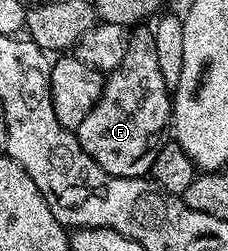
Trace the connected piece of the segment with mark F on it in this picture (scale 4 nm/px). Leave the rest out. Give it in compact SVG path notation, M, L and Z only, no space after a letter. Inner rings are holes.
M137 30L128 40L128 52L122 57L122 65L117 71L111 72L104 80L104 92L100 99L90 109L86 121L75 131L75 137L82 145L82 149L98 166L106 169L106 173L118 177L139 179L151 172L154 161L166 142L172 122L172 95L170 85L162 77L162 69L158 67L158 53L154 45L151 30Z

